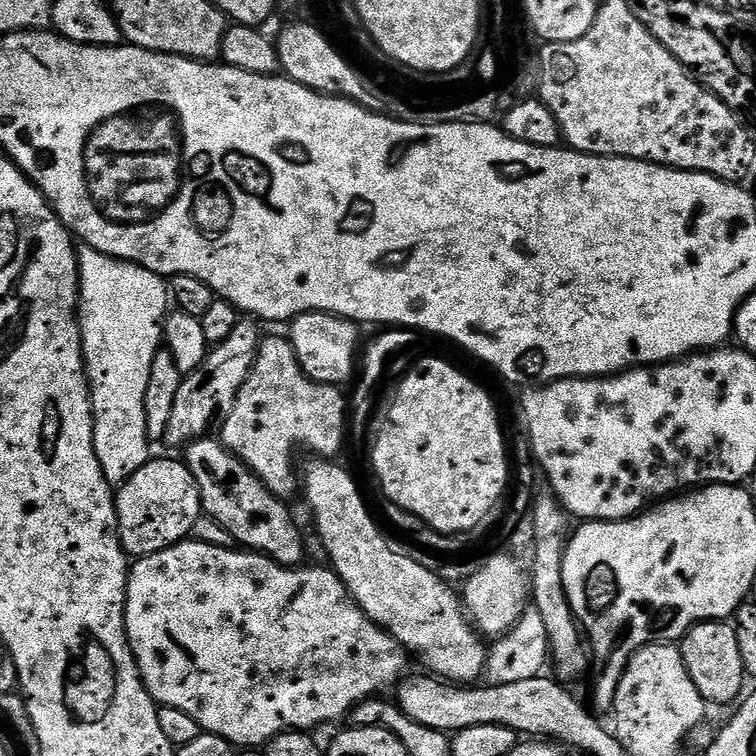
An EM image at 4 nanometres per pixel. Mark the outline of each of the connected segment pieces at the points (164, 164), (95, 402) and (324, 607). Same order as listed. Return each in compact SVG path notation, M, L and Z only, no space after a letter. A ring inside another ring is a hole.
M129 114L127 116L115 116L106 122L102 122L94 131L88 144L84 147L84 172L88 175L88 189L94 194L96 182L104 182L100 178L120 178L128 174L128 180L120 184L120 192L110 198L108 204L112 204L116 198L116 208L110 210L109 220L116 220L119 224L141 224L143 220L151 220L153 216L164 211L176 198L180 190L182 179L182 133L178 127L175 115L168 116L140 116L141 114Z
M87 246L77 251L76 257L80 271L80 337L94 418L94 450L108 483L119 486L150 459L146 430L146 382L150 382L150 366L154 366L156 353L162 348L164 321L170 311L170 288L165 277L134 262L110 258Z
M185 538L180 541L179 544L170 546L166 550L161 552L155 552L149 556L139 557L131 565L128 574L128 597L126 598L126 606L124 607L124 625L128 631L128 645L132 648L132 653L136 659L136 665L140 671L140 677L144 683L144 689L150 695L153 700L156 701L157 705L166 708L177 708L178 710L186 710L186 714L190 714L190 718L194 718L194 722L198 722L198 726L210 736L221 736L222 739L227 740L229 744L233 746L239 746L241 749L247 750L250 748L260 748L261 746L267 745L268 741L272 740L273 737L283 732L291 732L293 730L316 730L319 724L332 724L335 720L343 721L347 717L348 713L352 711L352 707L358 702L363 700L373 699L377 694L384 694L388 687L399 683L405 679L406 673L409 671L408 660L410 661L409 653L405 650L396 639L393 638L384 629L378 627L374 621L367 614L363 612L356 605L356 600L348 593L348 587L340 581L339 576L336 575L335 571L331 567L325 566L325 568L308 568L309 566L297 566L294 568L283 568L278 562L274 562L270 557L263 555L259 552L251 550L237 550L236 548L219 548L212 544L203 544L202 541L196 541L191 538Z

